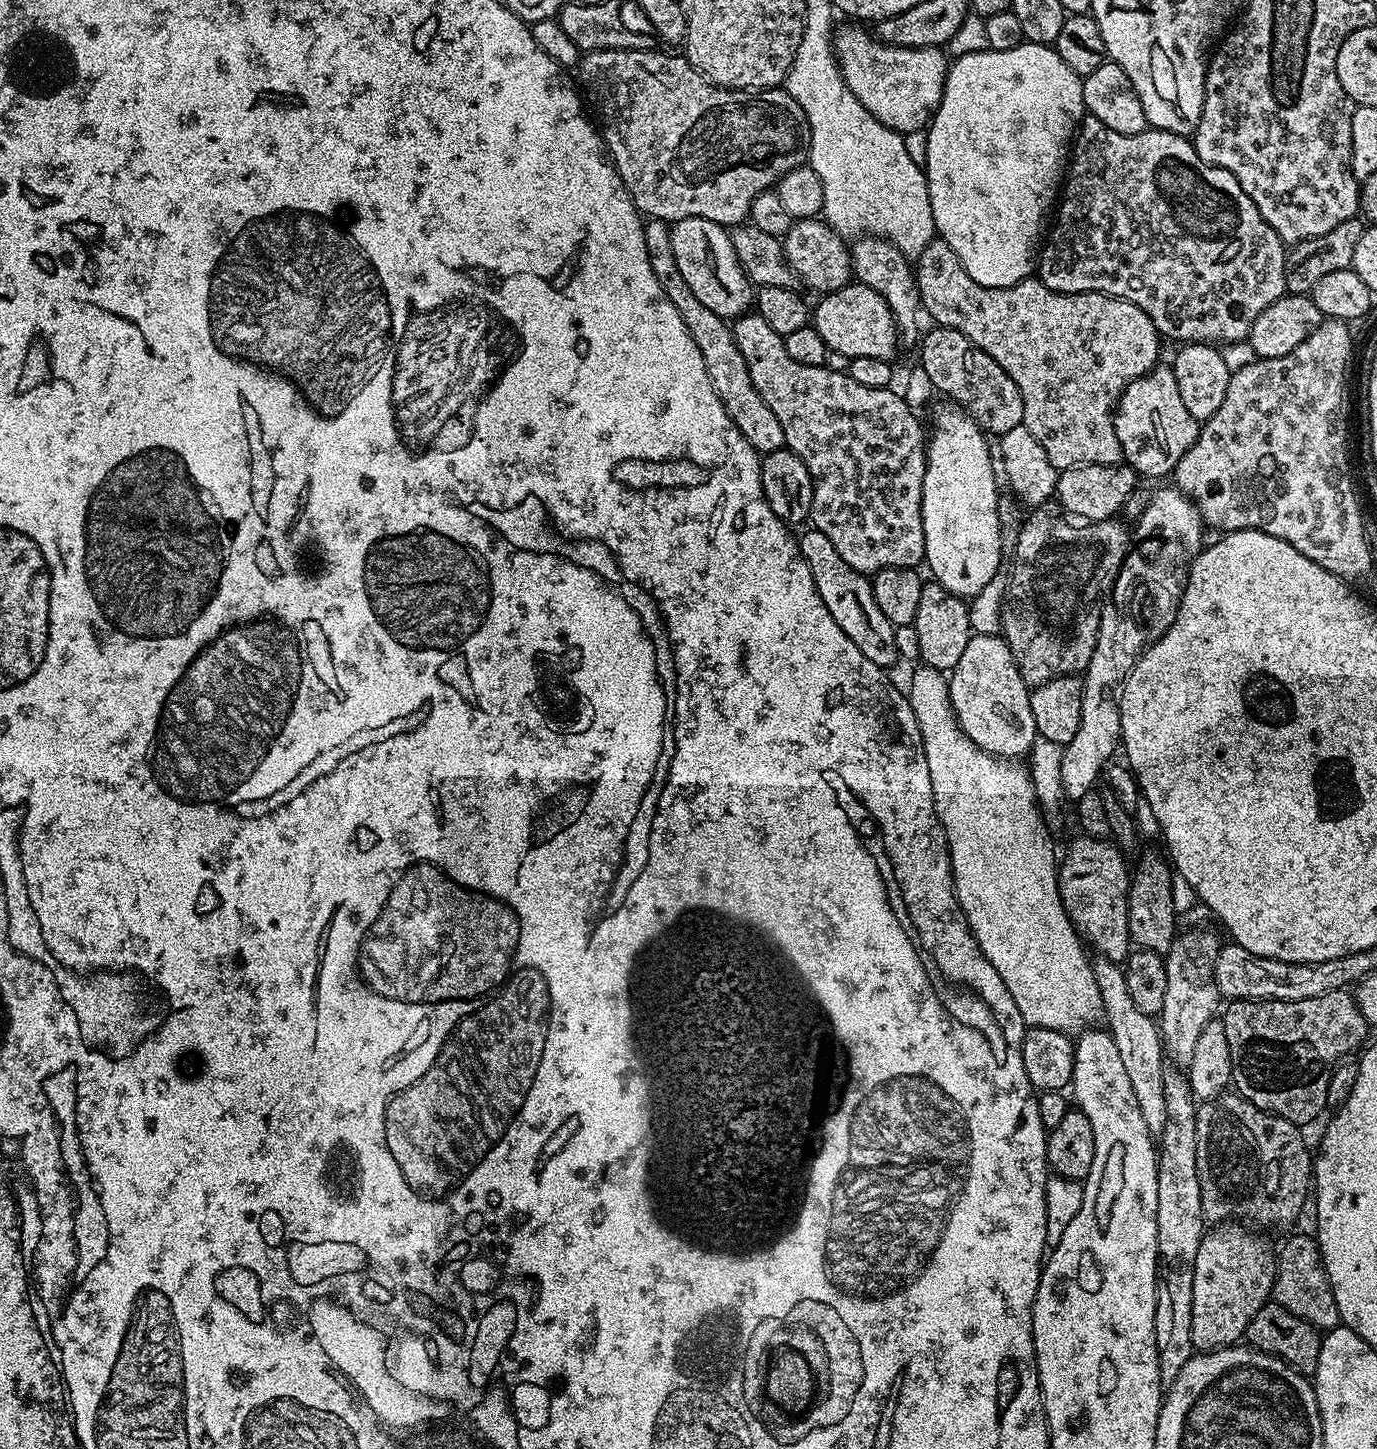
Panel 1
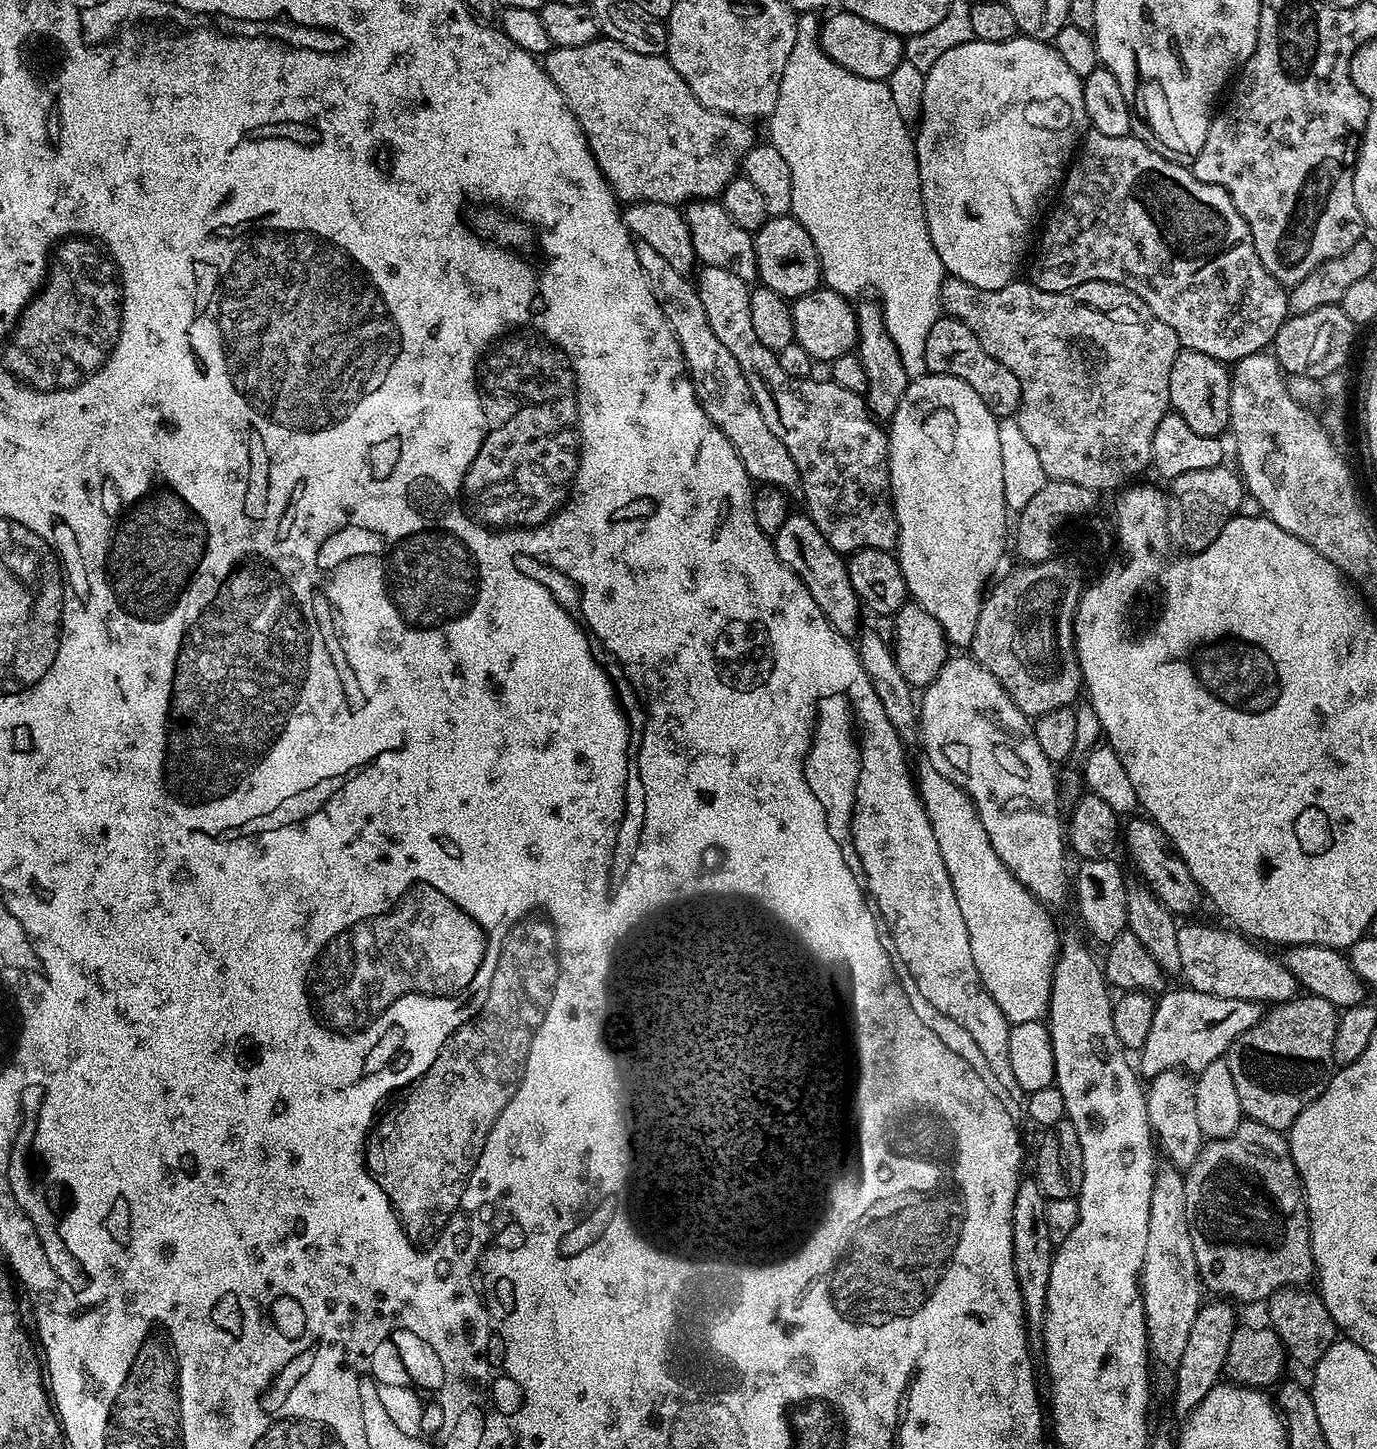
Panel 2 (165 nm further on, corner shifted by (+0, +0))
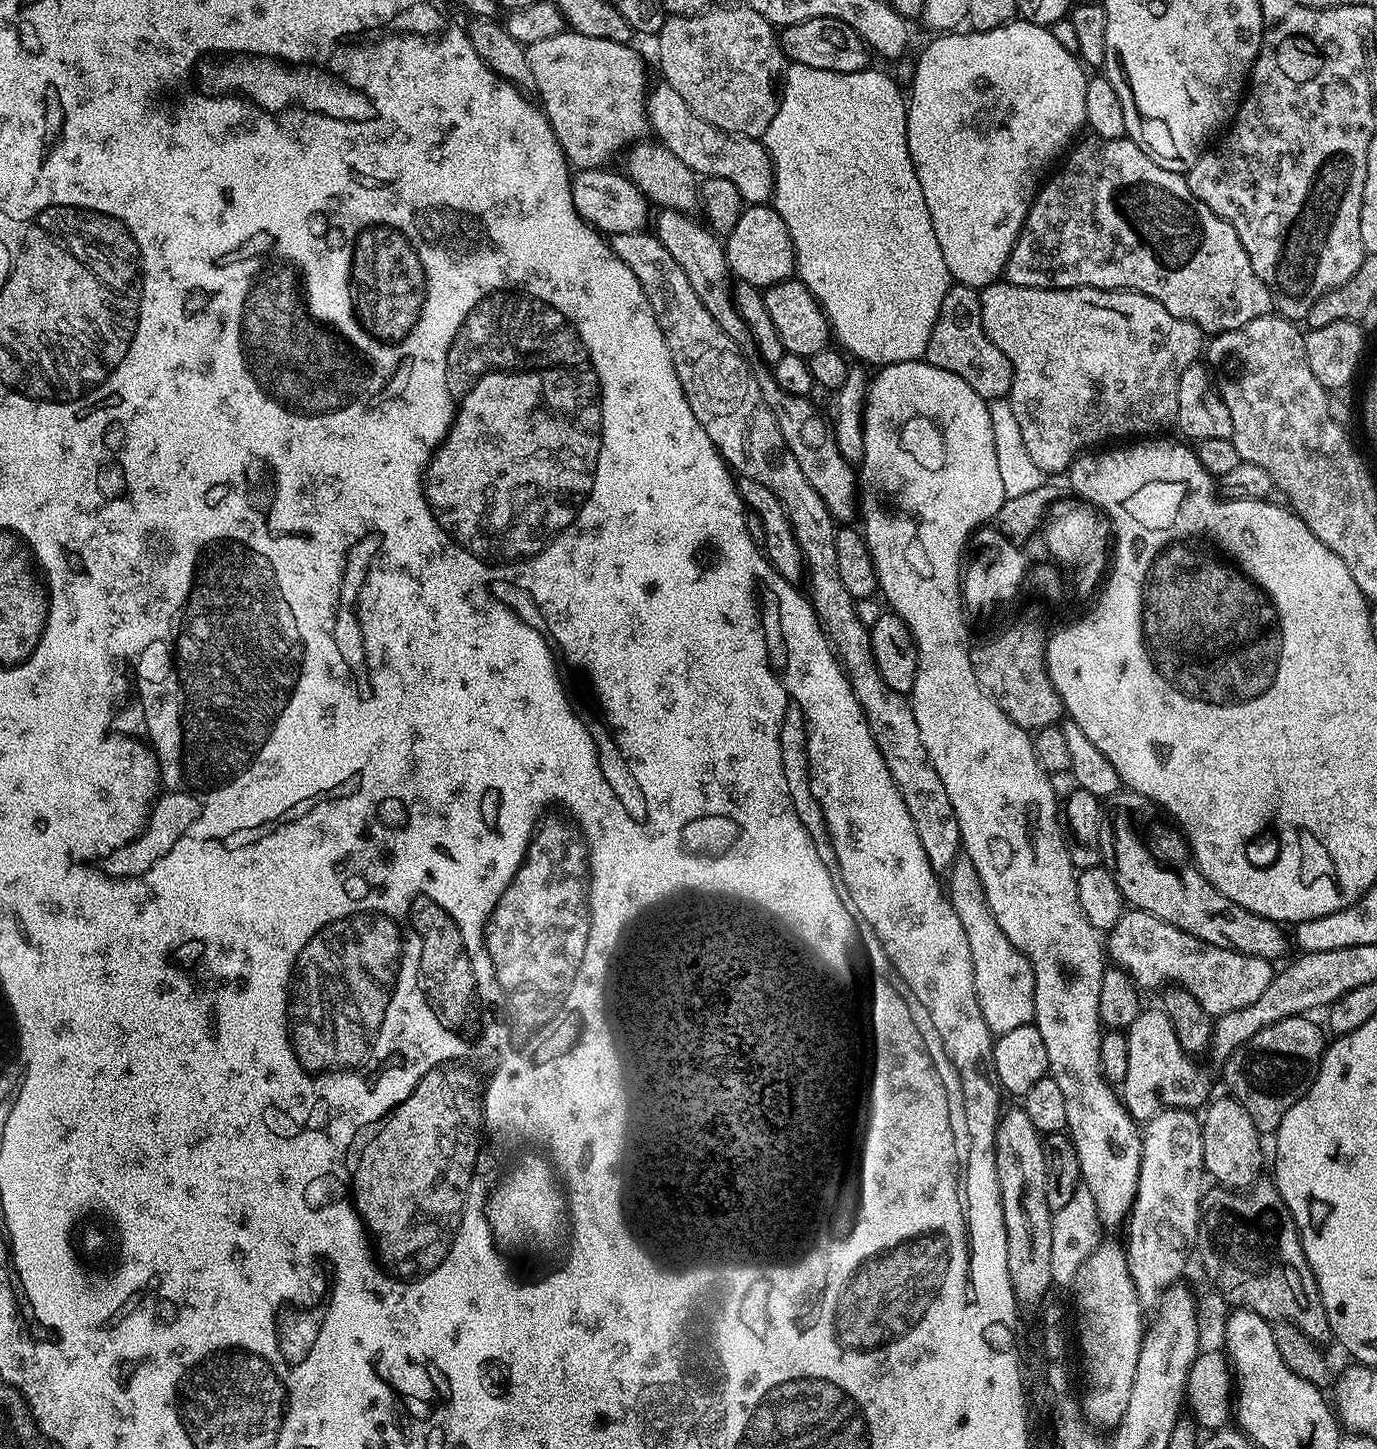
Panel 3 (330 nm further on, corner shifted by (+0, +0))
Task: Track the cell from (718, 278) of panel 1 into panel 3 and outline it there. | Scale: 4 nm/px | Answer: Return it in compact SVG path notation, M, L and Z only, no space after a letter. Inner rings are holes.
M585 168L571 177L574 210L589 226L609 237L634 234L650 224L650 202L633 186L627 175L604 168Z

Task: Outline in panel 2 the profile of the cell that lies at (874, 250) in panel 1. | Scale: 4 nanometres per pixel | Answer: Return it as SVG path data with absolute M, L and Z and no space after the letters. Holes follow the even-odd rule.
M861 299L855 305L856 310L856 346L855 354L866 370L868 390L866 403L868 411L877 421L891 421L894 410L898 410L898 402L902 402L902 394L908 389L910 377L906 374L906 366L902 366L902 358L898 346L894 346L894 338L886 330L884 312L875 299Z

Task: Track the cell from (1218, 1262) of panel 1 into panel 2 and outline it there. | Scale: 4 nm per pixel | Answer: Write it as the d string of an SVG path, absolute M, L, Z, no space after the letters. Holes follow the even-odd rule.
M1220 1298L1201 1303L1198 1314L1194 1318L1194 1326L1190 1326L1190 1338L1186 1338L1186 1350L1182 1350L1182 1358L1176 1364L1176 1412L1180 1418L1187 1417L1192 1409L1210 1394L1215 1384L1221 1383L1226 1350L1230 1350L1230 1338L1238 1327L1236 1312L1231 1303Z

